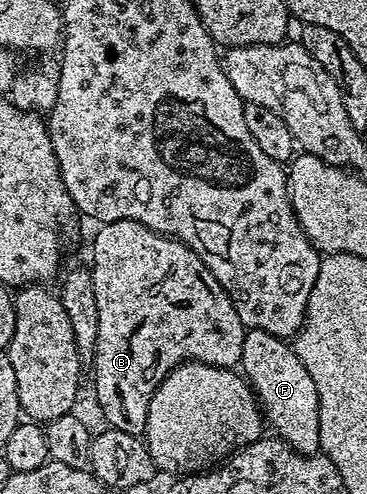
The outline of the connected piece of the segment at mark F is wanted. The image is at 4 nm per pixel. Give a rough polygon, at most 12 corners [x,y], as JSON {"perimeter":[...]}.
{"perimeter":[[247,329],[238,365],[265,421],[320,452],[318,386],[285,337]]}

